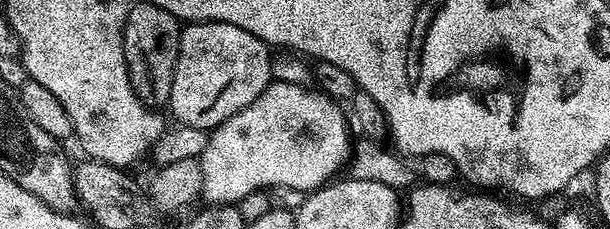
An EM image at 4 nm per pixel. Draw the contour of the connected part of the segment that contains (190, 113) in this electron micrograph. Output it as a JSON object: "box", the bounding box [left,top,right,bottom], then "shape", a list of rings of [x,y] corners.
{"box":[168,22,273,130],"shape":[[[189,22],[181,29],[179,42],[179,58],[175,62],[173,81],[171,82],[171,98],[168,111],[173,111],[173,116],[178,125],[186,124],[196,128],[212,130],[218,128],[227,118],[239,114],[271,83],[273,75],[273,61],[271,59],[270,45],[264,44],[247,30],[230,24],[214,24],[212,22]]]}

